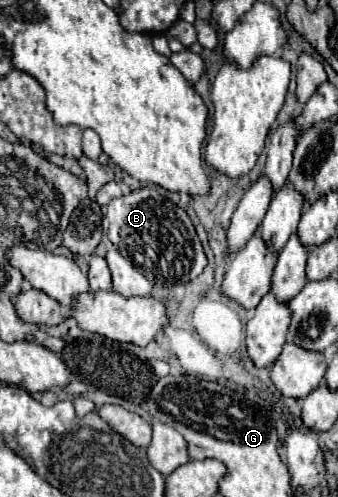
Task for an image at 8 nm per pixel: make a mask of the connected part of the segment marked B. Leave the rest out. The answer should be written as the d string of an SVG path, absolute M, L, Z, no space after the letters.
M142 187L112 199L108 203L104 223L108 225L108 239L120 255L156 287L170 289L182 281L188 283L196 279L208 263L186 211L152 187Z

